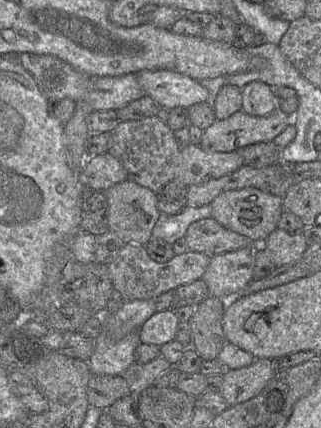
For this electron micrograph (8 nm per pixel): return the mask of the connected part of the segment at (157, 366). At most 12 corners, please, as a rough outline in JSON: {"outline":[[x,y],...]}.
{"outline":[[159,356],[133,362],[121,376],[139,395],[171,367]]}

